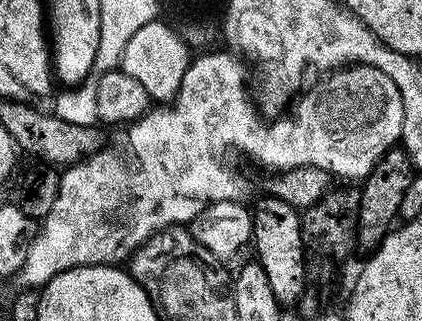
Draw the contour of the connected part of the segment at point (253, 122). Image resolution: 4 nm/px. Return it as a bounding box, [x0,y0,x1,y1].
[16,52,404,290]

